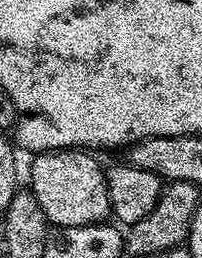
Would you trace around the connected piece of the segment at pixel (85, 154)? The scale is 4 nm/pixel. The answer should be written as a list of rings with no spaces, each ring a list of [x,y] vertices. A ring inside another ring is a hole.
[[[62,149],[32,156],[27,187],[54,228],[104,224],[110,218],[106,168],[93,155],[85,149]]]

